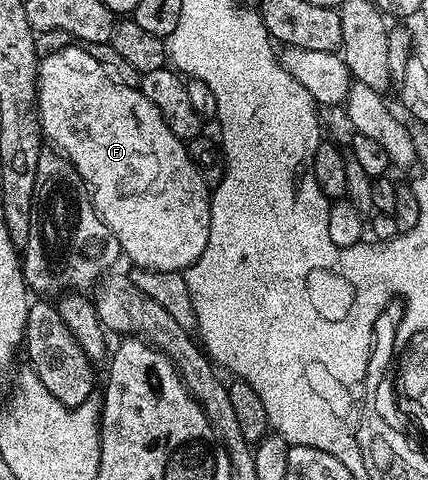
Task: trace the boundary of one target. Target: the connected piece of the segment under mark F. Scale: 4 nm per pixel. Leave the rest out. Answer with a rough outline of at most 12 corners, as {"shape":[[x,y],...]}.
{"shape":[[84,45],[40,59],[44,141],[122,255],[188,270],[210,187]]}

